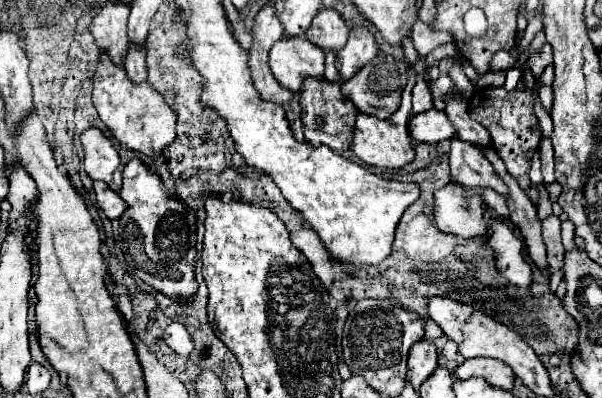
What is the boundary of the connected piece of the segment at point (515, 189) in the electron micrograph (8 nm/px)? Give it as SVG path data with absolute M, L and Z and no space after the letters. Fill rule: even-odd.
M493 148L485 150L485 158L493 164L495 172L505 180L505 184L509 186L509 198L507 198L507 206L511 212L511 222L519 228L527 252L531 256L531 260L539 266L541 274L551 278L551 268L547 264L547 254L545 254L545 242L541 238L541 220L537 218L535 206L531 204L531 200L527 198L527 194L523 194L523 190L517 186L515 178L511 178L503 166L503 160L497 156L497 152Z

